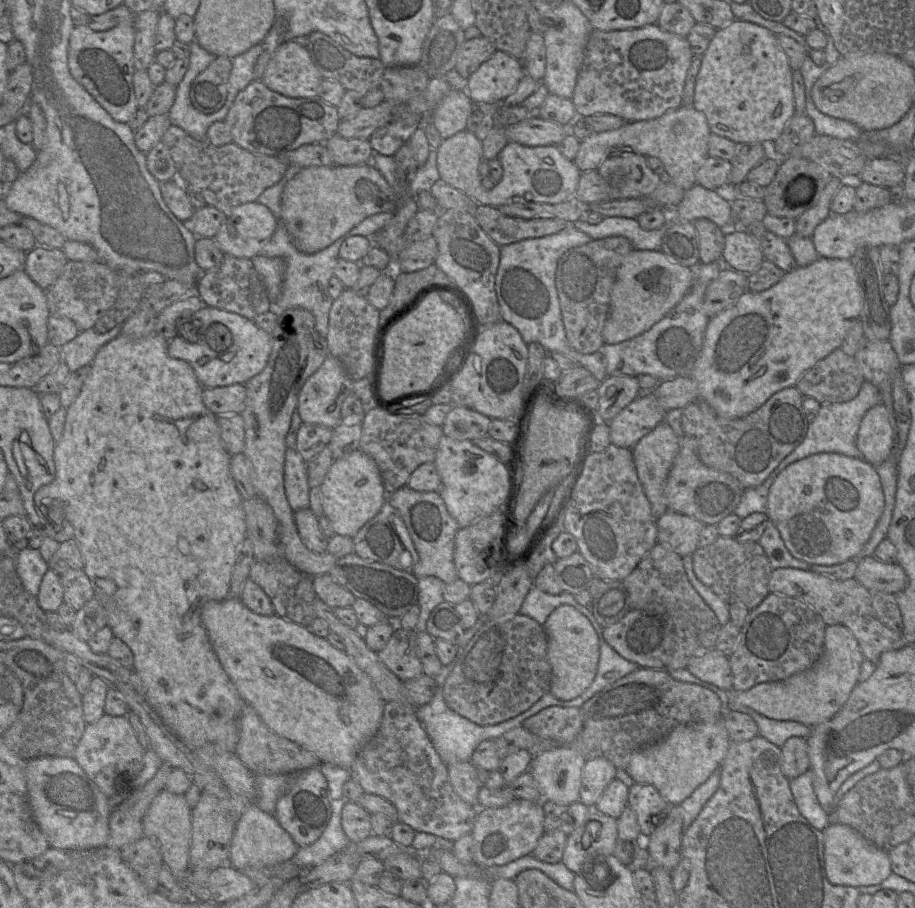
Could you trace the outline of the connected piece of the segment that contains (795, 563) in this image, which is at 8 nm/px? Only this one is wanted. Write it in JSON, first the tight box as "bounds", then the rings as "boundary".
{"bounds":[758,520,811,570],"boundary":[[[769,520],[767,527],[758,540],[758,543],[766,553],[773,569],[796,568],[801,570],[811,570],[811,565],[796,559],[786,548],[779,531],[773,522]]]}

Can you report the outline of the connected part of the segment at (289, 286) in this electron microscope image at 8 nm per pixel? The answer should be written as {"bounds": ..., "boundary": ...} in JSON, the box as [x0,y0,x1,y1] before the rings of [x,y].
{"bounds":[257,166,394,338],"boundary":[[[289,166],[282,179],[277,184],[266,189],[257,199],[257,202],[265,205],[277,220],[277,228],[268,244],[261,250],[260,254],[267,257],[282,258],[286,263],[282,293],[275,303],[274,308],[278,312],[283,312],[291,308],[302,308],[309,311],[315,318],[316,331],[320,336],[326,338],[329,328],[329,313],[334,301],[329,294],[329,282],[334,276],[334,268],[339,259],[339,250],[342,243],[347,238],[357,235],[372,238],[393,219],[394,215],[382,212],[369,216],[327,248],[311,255],[301,253],[292,244],[283,223],[281,213],[281,199],[284,187],[287,182],[300,171],[300,169],[302,168]]]}

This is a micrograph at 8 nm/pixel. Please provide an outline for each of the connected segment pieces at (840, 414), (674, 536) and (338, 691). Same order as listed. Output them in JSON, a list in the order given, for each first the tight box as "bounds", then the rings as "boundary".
[{"bounds":[774,382,881,476],"boundary":[[[864,382],[858,395],[851,401],[820,405],[820,409],[808,425],[803,441],[779,464],[774,471],[776,476],[790,464],[819,453],[837,453],[844,456],[862,459],[862,454],[856,446],[856,438],[860,422],[865,413],[877,405],[877,398],[881,398],[880,391],[871,383]]]},{"bounds":[657,510,705,557],"boundary":[[[668,510],[657,520],[657,543],[684,557],[699,547],[700,533],[705,525],[687,515]]]},{"bounds":[200,596,386,770],"boundary":[[[228,596],[221,601],[206,601],[201,605],[200,617],[208,633],[213,650],[223,669],[234,684],[241,698],[257,712],[268,728],[274,733],[314,753],[321,763],[329,763],[350,770],[360,750],[377,732],[386,704],[370,677],[355,664],[353,659],[345,651],[335,648],[326,638],[316,636],[309,632],[306,627],[276,614],[261,615],[255,613],[246,607],[241,599],[232,596]]]}]

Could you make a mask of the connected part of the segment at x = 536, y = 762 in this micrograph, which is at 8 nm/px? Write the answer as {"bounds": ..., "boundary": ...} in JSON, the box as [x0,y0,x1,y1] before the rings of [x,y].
{"bounds":[529,746,585,806],"boundary":[[[560,746],[535,756],[529,772],[541,791],[542,801],[551,801],[568,806],[579,802],[582,770],[585,763],[584,757],[570,746]]]}

